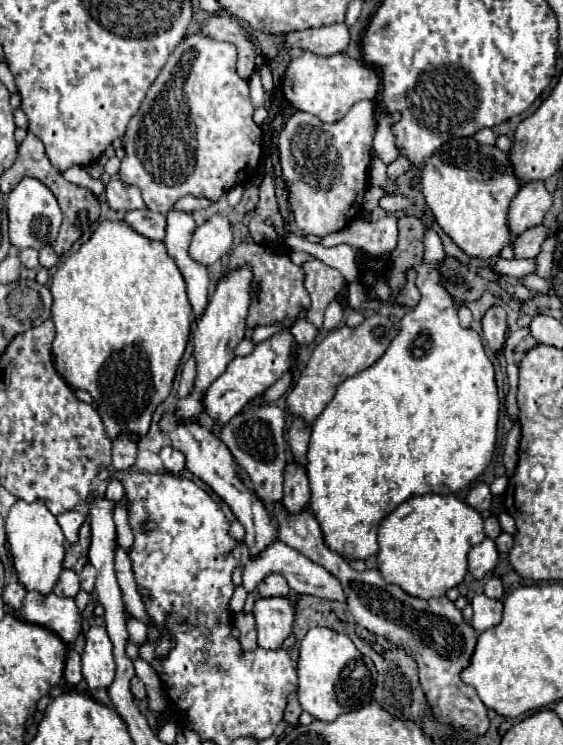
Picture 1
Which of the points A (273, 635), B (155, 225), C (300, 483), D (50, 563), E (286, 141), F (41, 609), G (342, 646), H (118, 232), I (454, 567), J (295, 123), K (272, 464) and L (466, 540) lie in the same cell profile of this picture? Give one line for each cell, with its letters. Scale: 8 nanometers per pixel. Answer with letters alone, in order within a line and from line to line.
A
B
C
D
E J
F
G
H
I L
K

